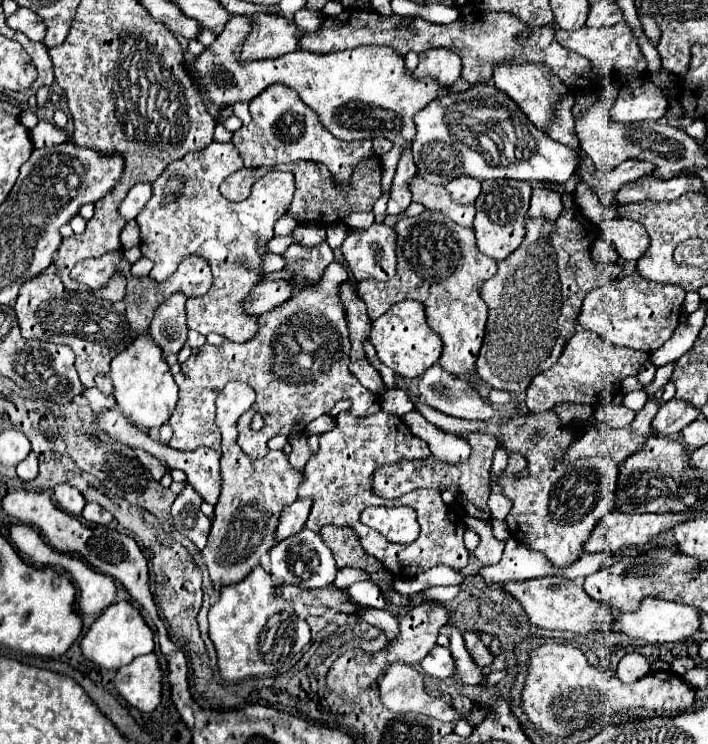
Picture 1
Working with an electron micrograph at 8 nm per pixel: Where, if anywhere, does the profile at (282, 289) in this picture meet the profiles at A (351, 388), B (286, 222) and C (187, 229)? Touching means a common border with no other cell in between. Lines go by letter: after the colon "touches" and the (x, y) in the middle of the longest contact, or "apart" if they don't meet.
A: touches (279, 306)
B: apart
C: touches (247, 298)

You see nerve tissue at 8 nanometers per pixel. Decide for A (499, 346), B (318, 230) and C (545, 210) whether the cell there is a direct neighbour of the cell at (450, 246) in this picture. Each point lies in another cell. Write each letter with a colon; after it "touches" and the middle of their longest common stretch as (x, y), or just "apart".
A: touches (487, 314)
B: apart
C: apart

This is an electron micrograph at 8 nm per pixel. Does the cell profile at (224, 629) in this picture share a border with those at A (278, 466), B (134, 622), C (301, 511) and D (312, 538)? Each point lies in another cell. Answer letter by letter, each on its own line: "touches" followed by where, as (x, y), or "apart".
A: touches (242, 579)
B: apart
C: apart
D: touches (274, 579)

